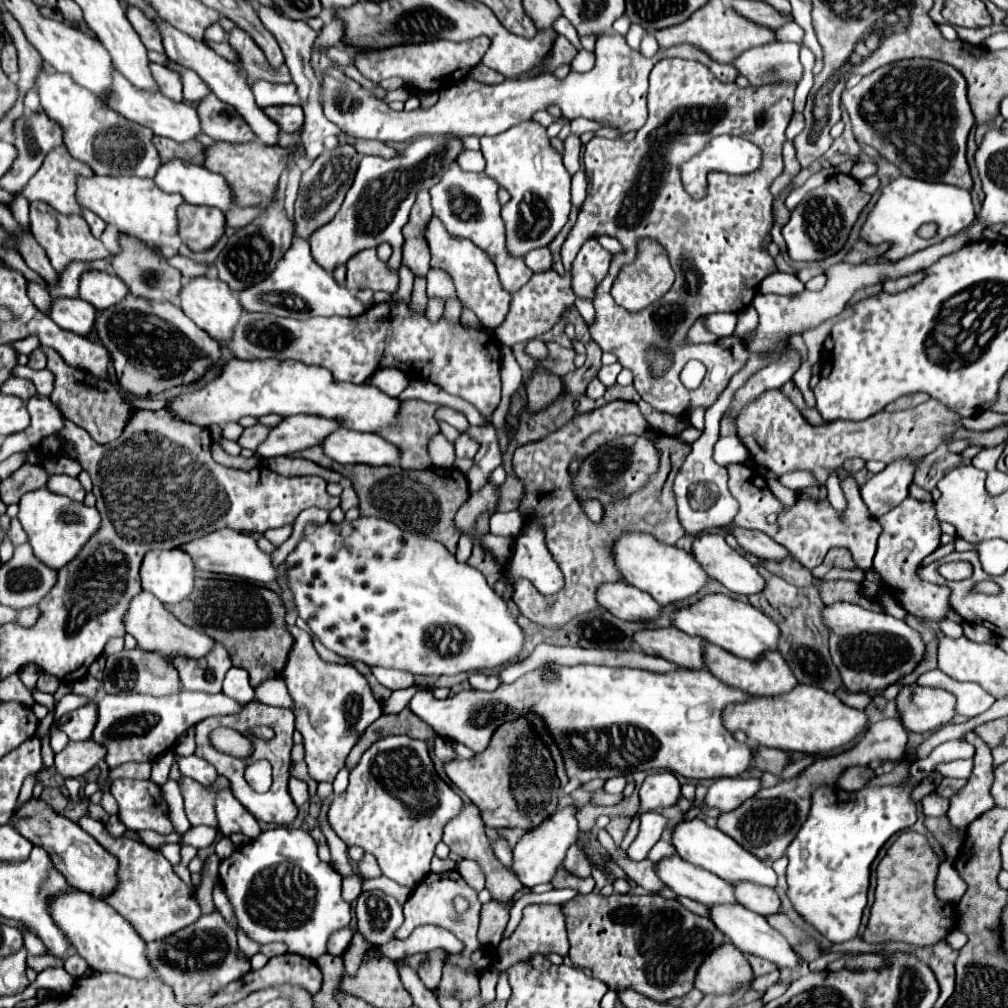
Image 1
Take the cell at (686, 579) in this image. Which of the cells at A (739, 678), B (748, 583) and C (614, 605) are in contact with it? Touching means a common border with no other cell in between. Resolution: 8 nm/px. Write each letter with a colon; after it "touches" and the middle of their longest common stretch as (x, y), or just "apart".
A: apart
B: touches (700, 565)
C: touches (642, 591)

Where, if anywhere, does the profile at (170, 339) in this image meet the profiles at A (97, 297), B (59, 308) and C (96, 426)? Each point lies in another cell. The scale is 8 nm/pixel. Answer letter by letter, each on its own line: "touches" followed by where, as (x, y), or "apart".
A: touches (114, 304)
B: touches (94, 320)
C: touches (118, 387)

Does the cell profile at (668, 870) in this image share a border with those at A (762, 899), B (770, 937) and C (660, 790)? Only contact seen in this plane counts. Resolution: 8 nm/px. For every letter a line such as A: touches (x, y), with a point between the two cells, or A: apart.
A: touches (733, 893)
B: touches (722, 903)
C: apart

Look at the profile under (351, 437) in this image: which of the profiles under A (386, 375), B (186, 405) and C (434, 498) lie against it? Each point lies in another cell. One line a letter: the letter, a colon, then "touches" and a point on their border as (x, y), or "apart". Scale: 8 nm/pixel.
A: apart
B: touches (357, 430)
C: touches (369, 464)

